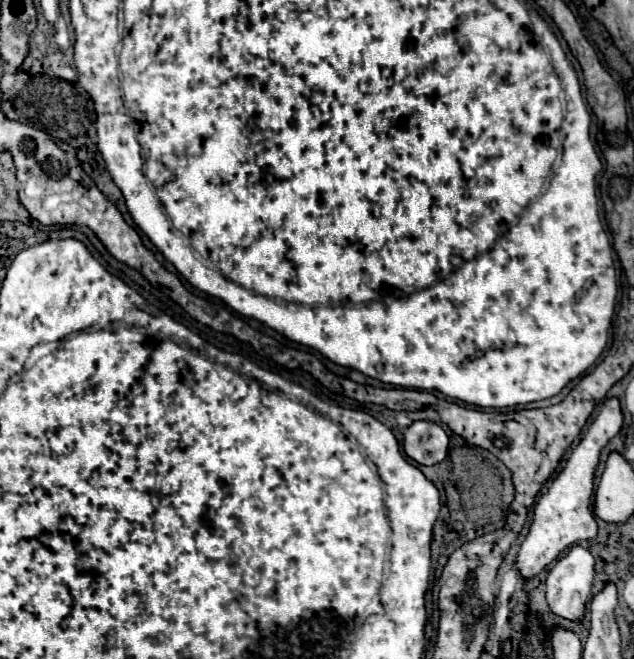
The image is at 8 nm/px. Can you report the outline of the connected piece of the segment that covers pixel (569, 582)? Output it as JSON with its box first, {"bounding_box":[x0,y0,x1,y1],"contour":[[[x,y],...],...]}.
{"bounding_box":[546,546,596,620],"contour":[[[572,546],[570,552],[560,558],[548,572],[546,578],[546,600],[550,610],[566,620],[582,620],[584,612],[586,612],[586,602],[590,598],[590,590],[592,590],[592,582],[594,582],[594,564],[596,560],[592,558],[590,550],[582,548],[582,546]]]}

